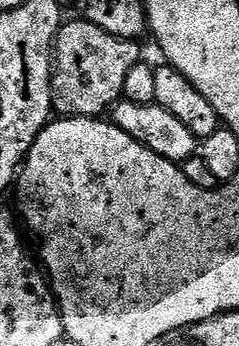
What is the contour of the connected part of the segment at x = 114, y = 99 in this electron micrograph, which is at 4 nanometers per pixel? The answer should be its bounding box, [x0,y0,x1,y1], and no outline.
[52,18,141,117]

